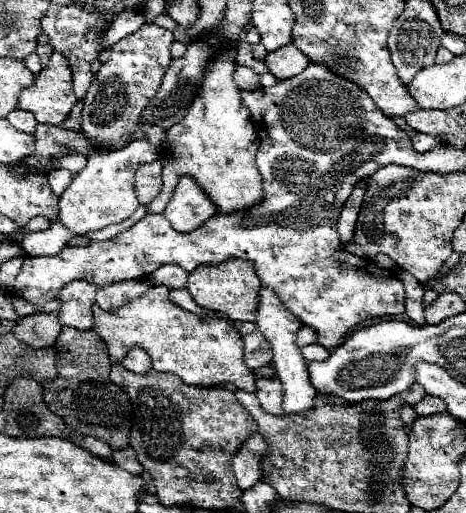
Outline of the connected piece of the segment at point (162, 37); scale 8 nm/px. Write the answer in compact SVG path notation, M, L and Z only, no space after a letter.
M145 23L137 33L125 37L123 41L111 47L111 55L107 61L101 63L87 95L83 107L83 131L91 133L103 149L117 149L127 143L127 129L135 129L133 139L147 139L155 147L161 147L167 139L163 129L155 129L153 125L139 125L139 113L147 107L147 103L155 97L157 89L161 87L163 73L171 63L171 49L173 33L157 27L153 23Z

